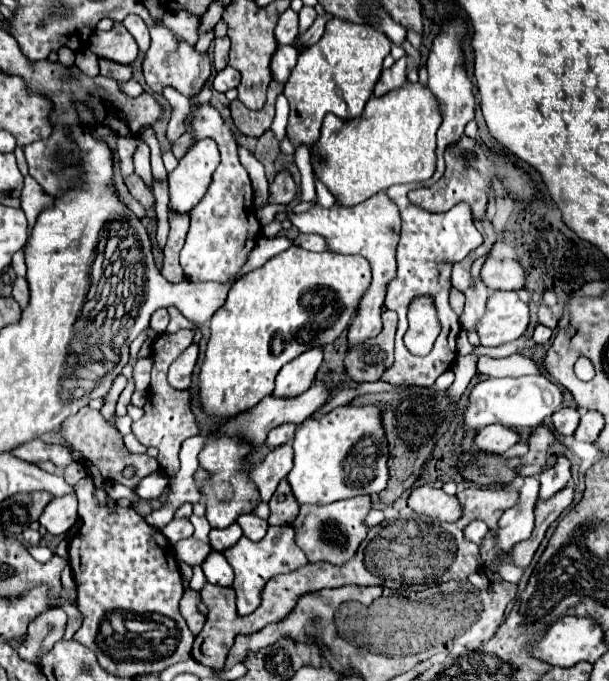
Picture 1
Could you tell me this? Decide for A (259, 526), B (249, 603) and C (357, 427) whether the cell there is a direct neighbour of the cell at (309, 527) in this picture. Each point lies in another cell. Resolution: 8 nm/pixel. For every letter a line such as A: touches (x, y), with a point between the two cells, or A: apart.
A: apart
B: touches (297, 544)
C: touches (334, 501)

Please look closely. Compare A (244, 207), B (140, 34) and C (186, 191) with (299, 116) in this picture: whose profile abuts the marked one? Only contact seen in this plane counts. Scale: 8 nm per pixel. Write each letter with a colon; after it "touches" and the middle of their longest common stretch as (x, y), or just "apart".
A: apart
B: apart
C: apart

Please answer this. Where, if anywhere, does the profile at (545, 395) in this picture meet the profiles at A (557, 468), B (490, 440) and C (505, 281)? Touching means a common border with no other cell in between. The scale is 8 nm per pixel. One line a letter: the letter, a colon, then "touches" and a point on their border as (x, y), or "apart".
A: apart
B: touches (498, 424)
C: apart

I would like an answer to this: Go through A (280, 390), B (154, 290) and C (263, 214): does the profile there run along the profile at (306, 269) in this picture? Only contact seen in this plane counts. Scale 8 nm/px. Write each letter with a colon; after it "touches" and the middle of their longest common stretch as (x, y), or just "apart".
A: touches (290, 361)
B: touches (222, 305)
C: apart

